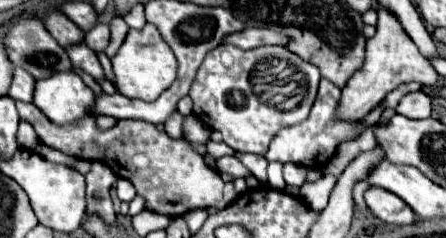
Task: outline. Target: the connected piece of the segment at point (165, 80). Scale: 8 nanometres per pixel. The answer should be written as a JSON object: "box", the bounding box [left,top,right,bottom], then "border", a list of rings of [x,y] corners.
{"box":[111,23,177,101],"border":[[[145,23],[143,29],[129,29],[123,45],[119,47],[119,53],[111,59],[111,63],[117,91],[131,99],[155,101],[165,89],[169,89],[169,85],[173,85],[177,77],[177,59],[153,23]]]}

